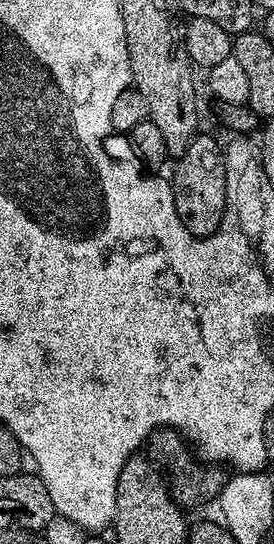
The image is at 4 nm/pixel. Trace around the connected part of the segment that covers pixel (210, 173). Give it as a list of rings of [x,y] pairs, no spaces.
[[[197,135],[187,150],[175,161],[176,169],[170,175],[174,206],[182,226],[192,236],[213,236],[220,228],[226,206],[228,166],[226,152],[216,145],[212,136]]]

